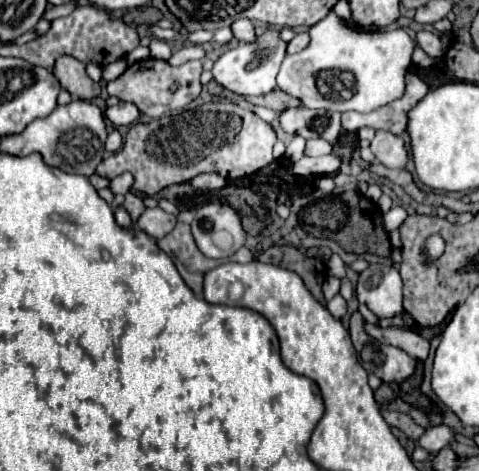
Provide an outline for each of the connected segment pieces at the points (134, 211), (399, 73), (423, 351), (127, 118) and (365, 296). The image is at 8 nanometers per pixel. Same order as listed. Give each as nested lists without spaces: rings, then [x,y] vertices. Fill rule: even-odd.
[[[128,193],[128,195],[126,195],[124,207],[128,209],[128,213],[130,213],[130,217],[132,217],[132,223],[134,223],[134,225],[136,225],[136,221],[138,221],[138,217],[142,215],[142,211],[146,209],[146,207],[144,207],[144,203],[142,203],[142,199],[140,199],[138,195],[134,195],[134,193]]]
[[[330,11],[322,21],[318,21],[310,29],[310,45],[296,55],[286,55],[280,73],[278,73],[278,89],[302,101],[304,107],[310,109],[328,109],[328,111],[358,111],[370,113],[390,101],[402,97],[404,93],[404,75],[410,67],[410,55],[414,51],[414,41],[402,31],[362,31],[344,19],[340,19],[334,11]],[[324,69],[340,69],[350,71],[356,77],[356,95],[348,103],[334,103],[320,95],[316,89],[316,75]]]
[[[366,323],[366,331],[368,331],[370,337],[374,337],[378,343],[382,343],[382,345],[392,345],[392,347],[400,347],[400,349],[404,349],[410,357],[414,357],[414,359],[426,361],[426,357],[428,357],[430,343],[428,343],[424,337],[420,337],[418,333],[414,333],[414,331],[398,329],[398,327],[382,329],[382,327],[370,325],[370,323]]]
[[[118,103],[116,107],[108,107],[106,109],[106,117],[116,125],[132,125],[138,121],[140,117],[140,111],[134,103]]]
[[[370,265],[360,273],[356,287],[358,301],[366,303],[368,309],[378,317],[396,317],[402,309],[402,279],[398,269],[390,265]]]

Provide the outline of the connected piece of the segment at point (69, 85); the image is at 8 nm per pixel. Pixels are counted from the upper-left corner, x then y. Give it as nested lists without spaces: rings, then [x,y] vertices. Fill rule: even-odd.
[[[70,55],[58,57],[54,65],[54,75],[60,81],[60,85],[72,95],[72,99],[90,101],[100,95],[100,85],[88,77],[86,65]]]

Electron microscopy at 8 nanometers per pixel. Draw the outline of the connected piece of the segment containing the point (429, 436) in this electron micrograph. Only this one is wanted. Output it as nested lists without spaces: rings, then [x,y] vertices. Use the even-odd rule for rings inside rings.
[[[434,425],[434,427],[428,427],[424,431],[424,435],[416,441],[422,449],[426,449],[428,453],[436,453],[440,451],[442,447],[446,447],[452,439],[454,439],[454,429],[448,427],[448,425]]]

